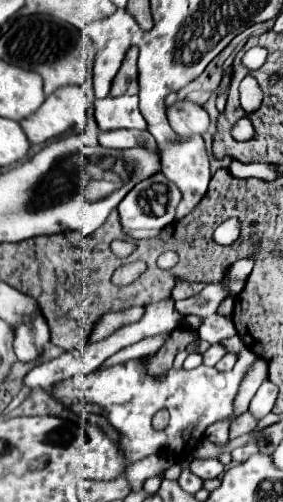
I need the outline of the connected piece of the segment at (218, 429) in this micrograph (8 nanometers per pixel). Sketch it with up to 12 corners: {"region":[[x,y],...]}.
{"region":[[229,419],[215,423],[205,431],[211,443],[225,445]]}

